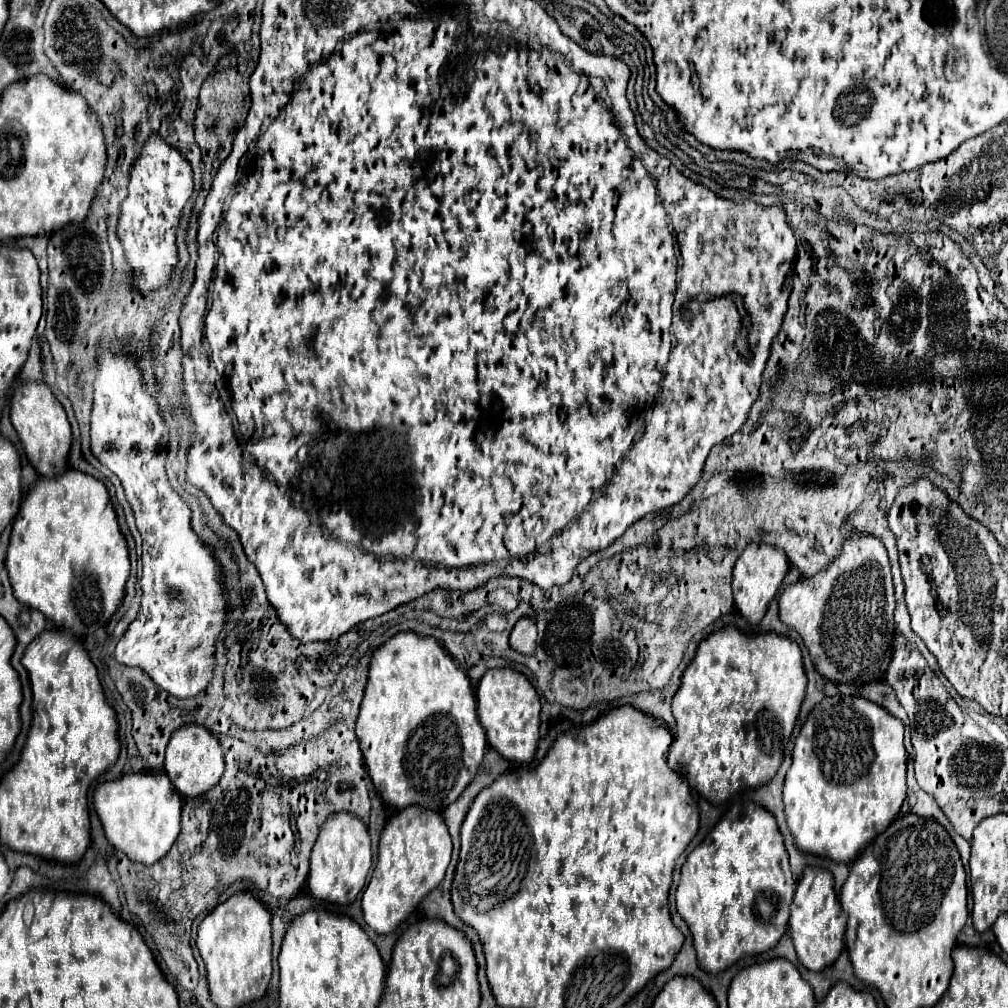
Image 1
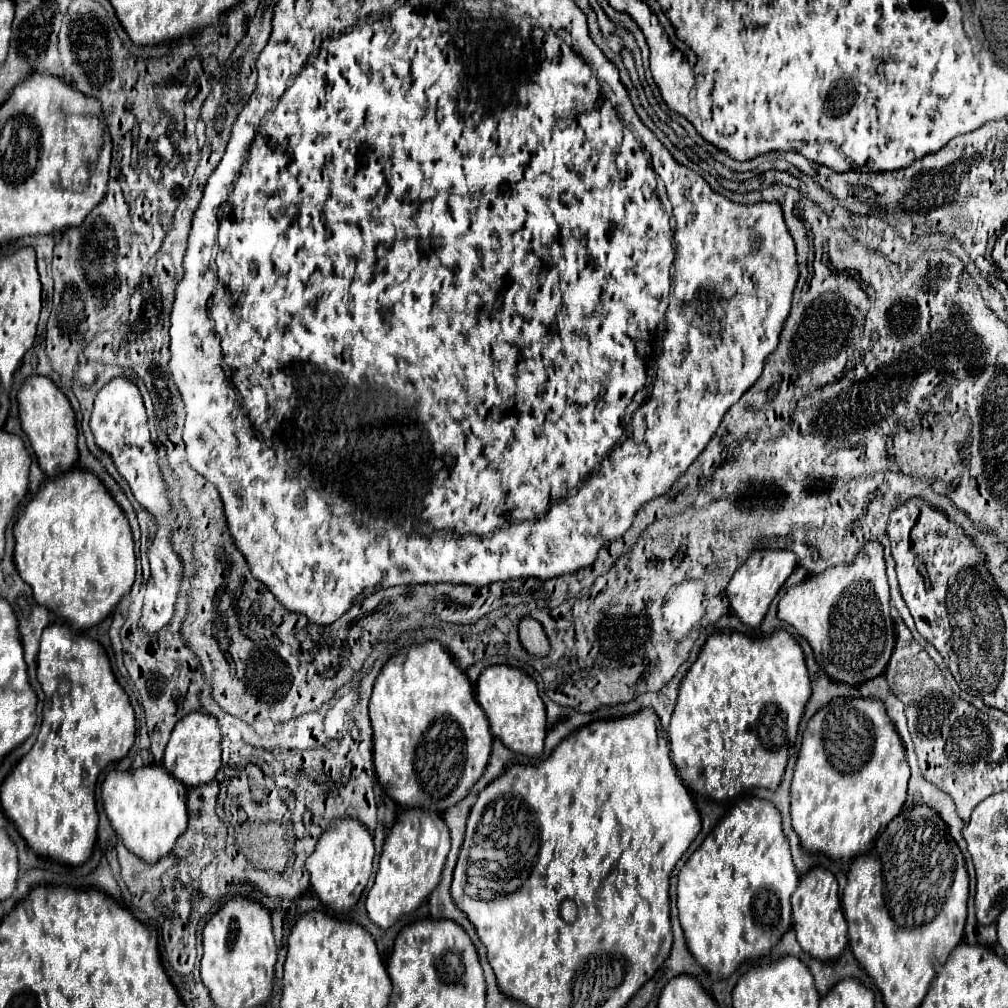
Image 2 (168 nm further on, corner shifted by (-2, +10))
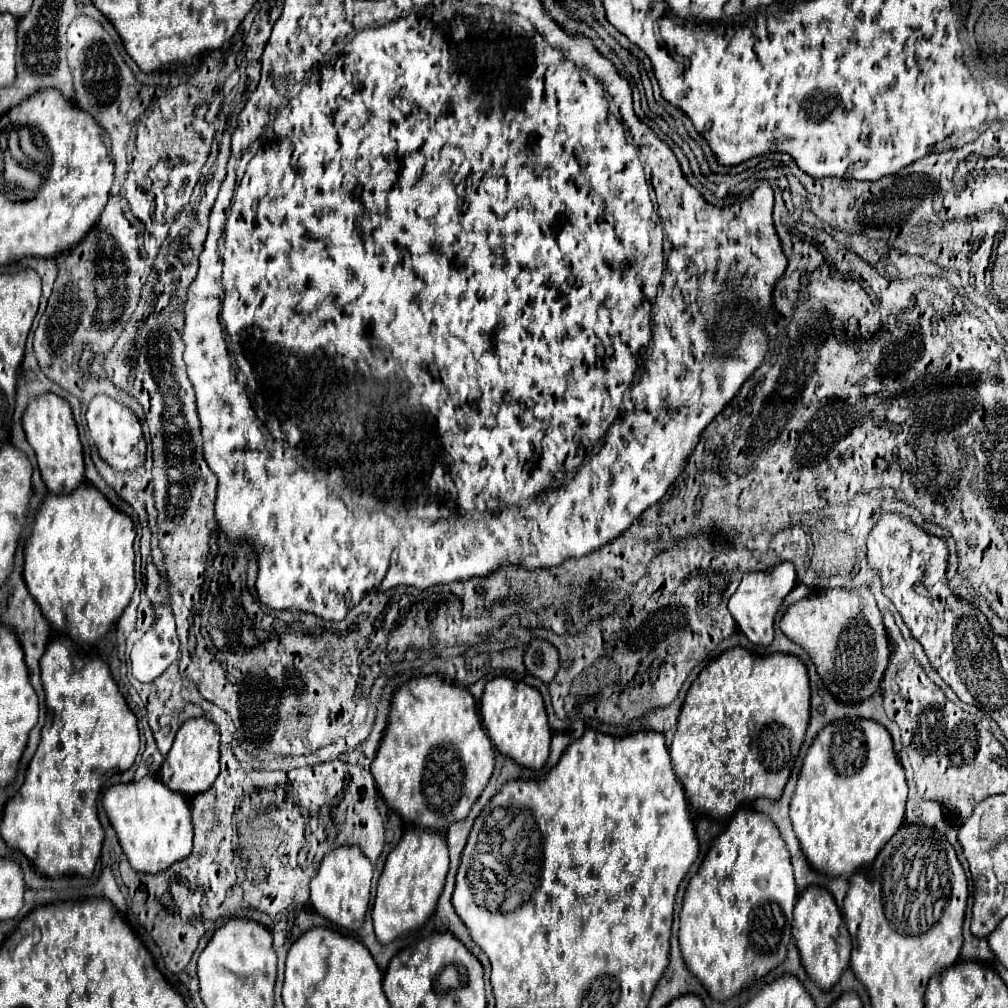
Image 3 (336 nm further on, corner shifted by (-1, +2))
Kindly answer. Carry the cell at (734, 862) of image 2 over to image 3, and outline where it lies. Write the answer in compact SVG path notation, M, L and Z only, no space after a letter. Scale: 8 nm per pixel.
M739 808L733 816L728 829L710 845L698 873L690 879L680 911L680 951L684 965L716 1001L738 995L786 959L792 937L792 901L798 897L790 853L770 817L747 808Z

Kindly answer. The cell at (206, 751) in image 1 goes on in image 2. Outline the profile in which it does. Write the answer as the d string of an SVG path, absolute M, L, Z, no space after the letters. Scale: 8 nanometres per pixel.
M195 711L185 719L177 721L163 755L163 765L185 787L197 787L213 781L221 767L221 733L219 733L217 719L207 713Z

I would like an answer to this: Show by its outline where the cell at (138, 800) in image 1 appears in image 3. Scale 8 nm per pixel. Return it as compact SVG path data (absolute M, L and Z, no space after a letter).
M144 777L132 783L112 785L104 793L102 803L134 871L150 875L162 873L192 851L192 821L186 797L170 791L162 781Z

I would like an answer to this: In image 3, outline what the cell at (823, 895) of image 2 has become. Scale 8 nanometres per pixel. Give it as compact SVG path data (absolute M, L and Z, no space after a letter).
M808 887L804 893L800 893L800 897L794 905L792 935L796 939L796 947L800 951L800 959L802 959L802 965L806 969L808 977L824 991L828 991L832 985L836 985L842 971L850 963L852 941L850 941L850 935L844 927L842 915L840 915L830 891L826 891L822 887Z

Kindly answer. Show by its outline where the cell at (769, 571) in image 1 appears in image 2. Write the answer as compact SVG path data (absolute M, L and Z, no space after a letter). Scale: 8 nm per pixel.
M757 549L753 551L735 571L735 575L731 577L729 585L727 585L727 597L731 601L731 609L735 611L735 615L751 625L751 627L759 627L773 597L777 595L777 591L781 589L781 585L785 583L785 579L793 573L793 569L797 567L797 557L795 553L787 551L787 549Z

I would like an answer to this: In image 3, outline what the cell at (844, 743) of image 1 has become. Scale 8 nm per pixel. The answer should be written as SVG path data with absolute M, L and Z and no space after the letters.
M852 717L838 719L824 727L806 753L790 805L792 827L808 863L816 871L832 877L850 877L854 871L868 867L876 859L876 853L880 853L890 837L902 827L906 795L908 785L904 769L896 759L888 731L880 723Z

